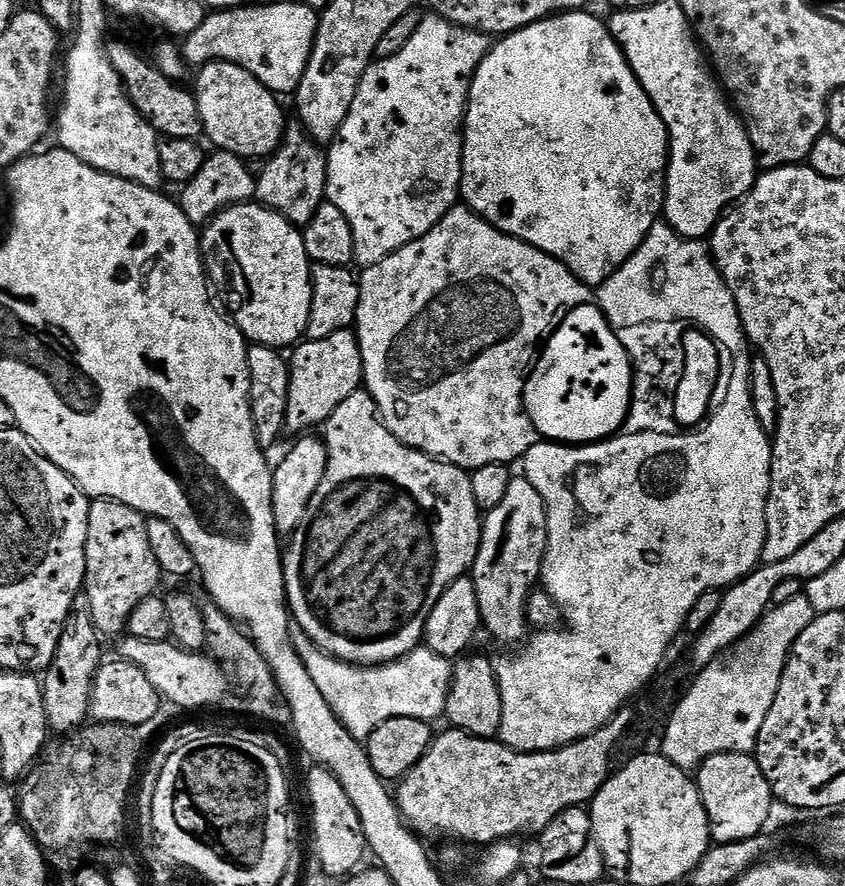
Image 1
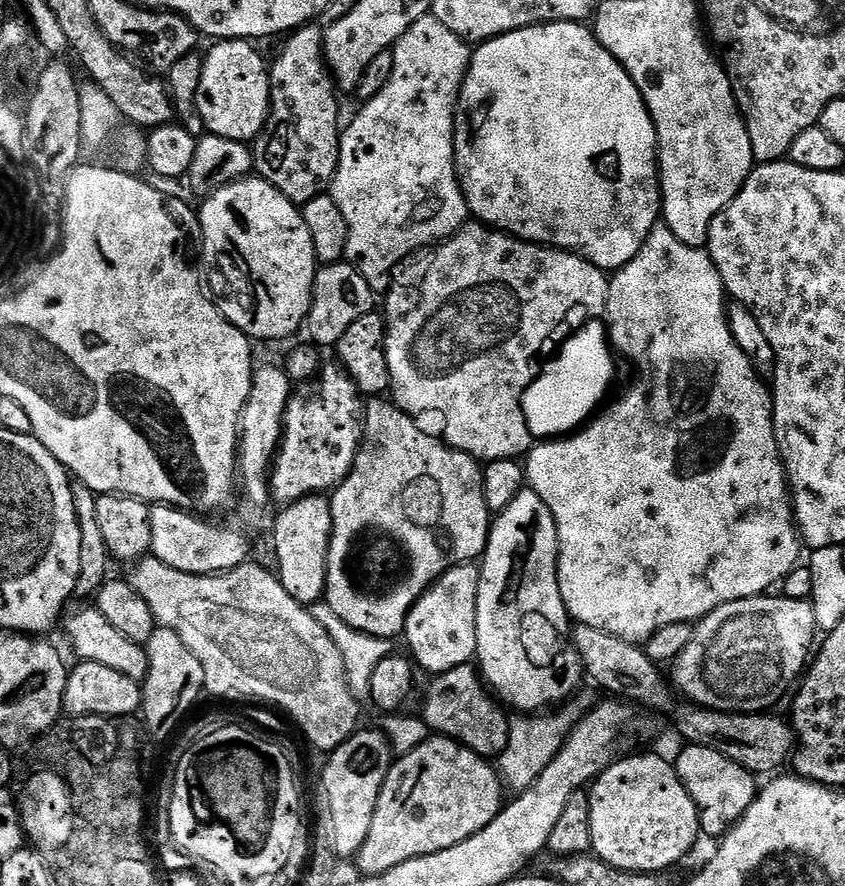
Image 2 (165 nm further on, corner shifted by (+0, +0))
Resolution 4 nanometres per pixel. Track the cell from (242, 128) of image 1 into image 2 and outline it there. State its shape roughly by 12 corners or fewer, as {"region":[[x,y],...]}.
{"region":[[247,40],[203,57],[196,115],[213,136],[255,141],[269,65]]}

